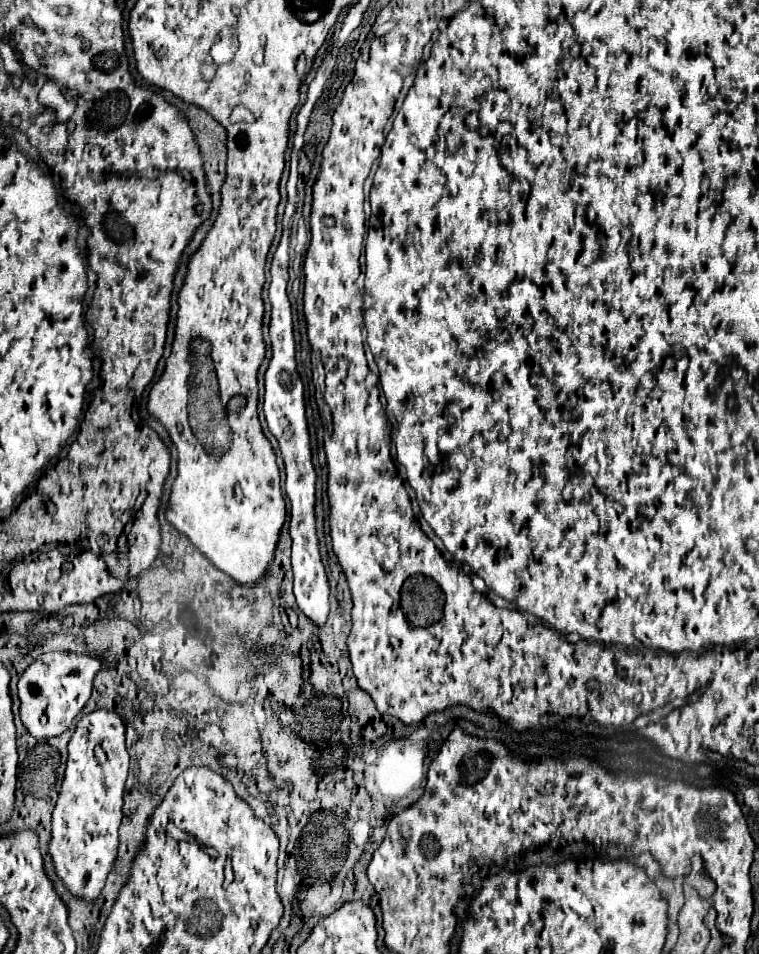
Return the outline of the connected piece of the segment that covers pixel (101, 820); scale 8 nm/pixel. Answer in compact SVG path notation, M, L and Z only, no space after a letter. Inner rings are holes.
M103 708L83 716L69 740L67 770L73 772L65 772L53 810L49 854L65 888L85 902L99 898L117 858L117 830L123 818L121 808L127 768L129 754L125 750L125 724L121 716Z

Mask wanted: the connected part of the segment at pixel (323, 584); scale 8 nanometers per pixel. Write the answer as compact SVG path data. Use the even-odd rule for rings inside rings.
M275 252L273 266L271 266L271 286L269 286L269 300L271 300L271 344L273 344L273 358L265 372L265 418L271 434L277 438L283 460L285 460L285 496L291 508L291 538L293 538L293 574L295 584L293 592L297 598L299 610L315 624L323 626L327 622L331 604L329 604L329 578L327 570L321 562L319 552L319 536L315 526L315 468L311 462L311 442L309 442L309 428L305 418L305 386L297 372L295 362L295 338L293 338L293 314L291 302L287 296L287 282L289 282L289 252Z

